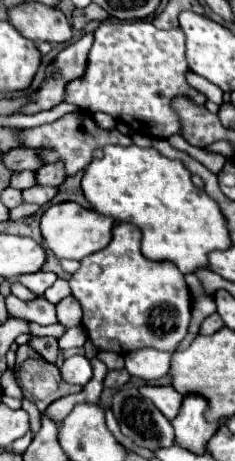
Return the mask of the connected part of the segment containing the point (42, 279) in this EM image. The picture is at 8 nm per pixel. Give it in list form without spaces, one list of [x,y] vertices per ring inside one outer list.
[[[34,272],[34,274],[22,274],[18,278],[18,282],[22,282],[30,292],[34,292],[36,296],[42,296],[54,282],[56,282],[56,274],[52,272]]]

